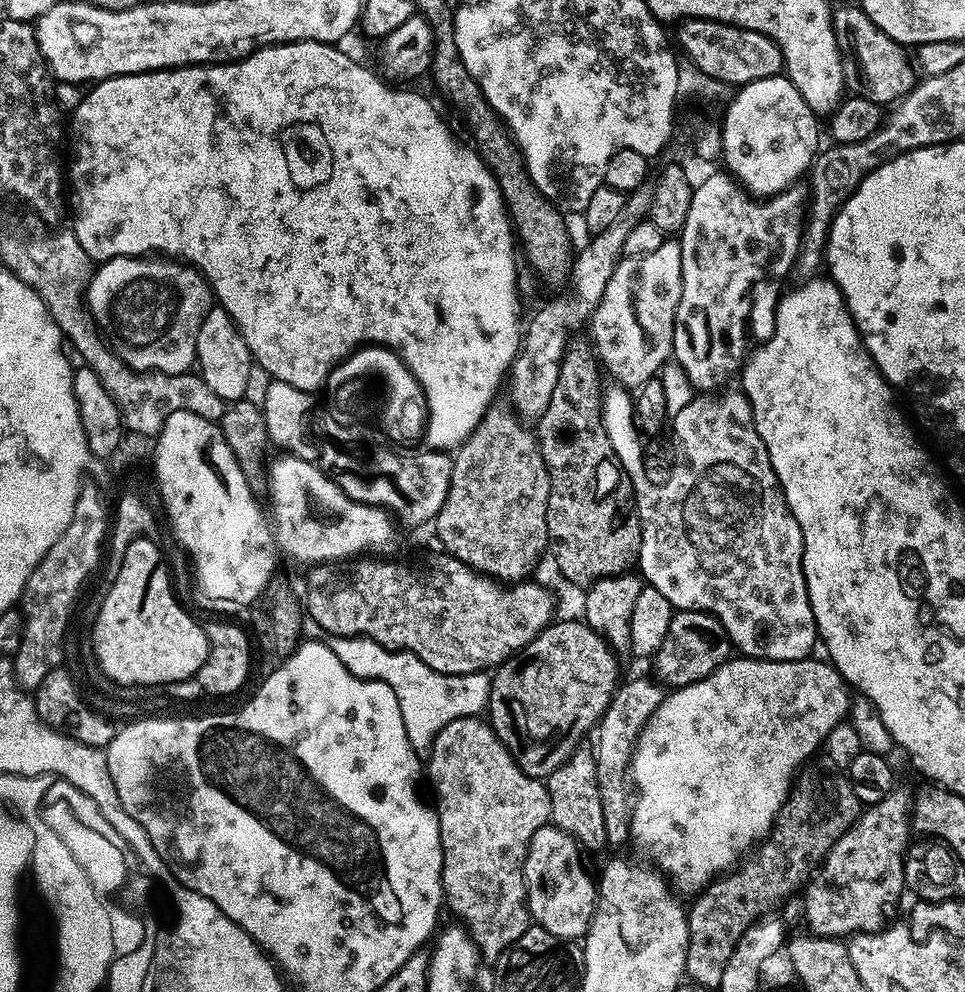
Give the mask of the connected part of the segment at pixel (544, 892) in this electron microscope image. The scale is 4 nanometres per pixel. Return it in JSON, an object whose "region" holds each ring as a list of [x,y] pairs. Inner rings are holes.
{"region":[[[549,822],[544,824],[530,838],[528,853],[524,859],[524,881],[528,887],[528,915],[539,927],[550,930],[563,940],[573,942],[579,941],[587,936],[588,928],[592,925],[592,915],[596,913],[596,898],[598,895],[598,884],[590,873],[584,869],[582,849],[576,843],[575,838],[566,830],[557,828],[555,824]]]}

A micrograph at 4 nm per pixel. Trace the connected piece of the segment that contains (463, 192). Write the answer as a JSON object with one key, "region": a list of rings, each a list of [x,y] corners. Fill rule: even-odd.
{"region":[[[295,40],[293,44],[274,44],[270,48],[259,48],[256,52],[244,56],[240,60],[231,60],[229,64],[188,64],[184,68],[165,68],[162,72],[139,72],[133,76],[112,76],[109,80],[101,80],[87,89],[84,101],[71,113],[72,128],[76,131],[76,157],[72,160],[72,169],[66,172],[66,184],[70,189],[71,231],[76,233],[78,242],[82,242],[82,250],[93,262],[113,260],[119,256],[148,256],[159,254],[164,258],[175,258],[198,269],[209,288],[215,303],[228,313],[228,318],[236,323],[236,329],[242,334],[244,345],[252,351],[253,361],[262,370],[269,373],[272,380],[281,380],[290,386],[298,386],[298,390],[309,394],[323,389],[329,376],[341,361],[351,356],[361,346],[379,345],[391,349],[400,356],[401,361],[409,368],[414,378],[421,384],[428,403],[428,422],[426,429],[427,447],[432,450],[455,450],[470,438],[470,434],[478,426],[484,412],[497,399],[496,391],[501,391],[506,377],[512,367],[516,353],[520,350],[522,339],[522,320],[520,324],[520,303],[522,297],[516,286],[518,267],[518,244],[514,239],[514,229],[504,203],[504,196],[492,177],[492,172],[471,147],[459,148],[446,121],[440,112],[420,92],[403,92],[400,88],[391,88],[387,79],[379,80],[370,69],[356,60],[351,60],[336,44],[319,44],[316,40]]]}

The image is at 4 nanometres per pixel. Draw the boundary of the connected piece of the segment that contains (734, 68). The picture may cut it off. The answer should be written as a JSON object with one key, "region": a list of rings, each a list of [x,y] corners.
{"region":[[[681,20],[677,28],[680,29],[676,36],[674,32],[674,40],[678,48],[680,43],[682,56],[684,51],[683,59],[725,86],[743,86],[784,72],[784,56],[774,41],[766,38],[766,34],[717,20]]]}

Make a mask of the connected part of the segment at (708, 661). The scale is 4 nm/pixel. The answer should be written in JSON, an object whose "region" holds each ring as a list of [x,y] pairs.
{"region":[[[679,609],[673,613],[668,634],[659,650],[652,658],[653,675],[663,685],[670,688],[684,688],[709,676],[718,666],[727,661],[732,654],[731,641],[725,634],[716,616],[708,612]]]}

